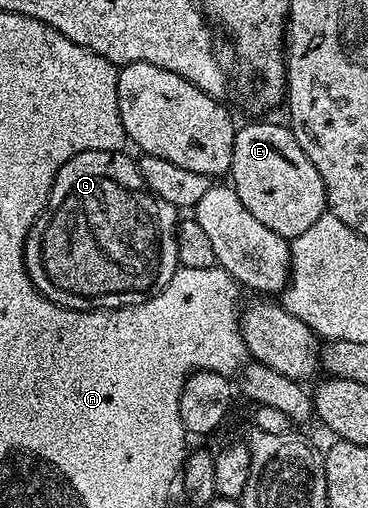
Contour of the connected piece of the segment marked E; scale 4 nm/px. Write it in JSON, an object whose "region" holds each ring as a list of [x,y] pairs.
{"region":[[[253,121],[240,126],[235,135],[229,173],[243,207],[247,207],[263,227],[271,227],[280,237],[292,239],[303,235],[315,219],[327,212],[323,179],[319,171],[315,171],[315,163],[311,163],[303,147],[299,147],[288,124]]]}

